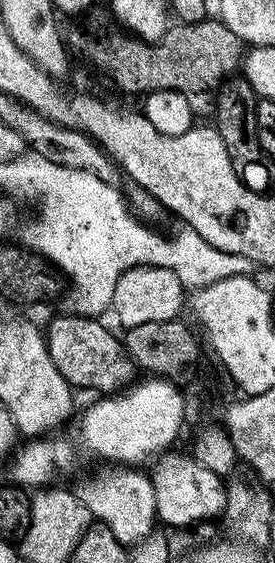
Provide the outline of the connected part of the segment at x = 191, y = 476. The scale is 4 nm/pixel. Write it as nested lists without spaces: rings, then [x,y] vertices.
[[[166,452],[161,455],[153,463],[152,481],[154,491],[156,492],[156,508],[158,509],[157,521],[162,522],[166,526],[174,526],[170,528],[190,528],[193,522],[202,522],[205,518],[217,519],[222,511],[226,508],[226,486],[223,479],[218,477],[216,473],[209,471],[204,464],[200,464],[189,453],[186,454],[170,454],[174,452]]]

